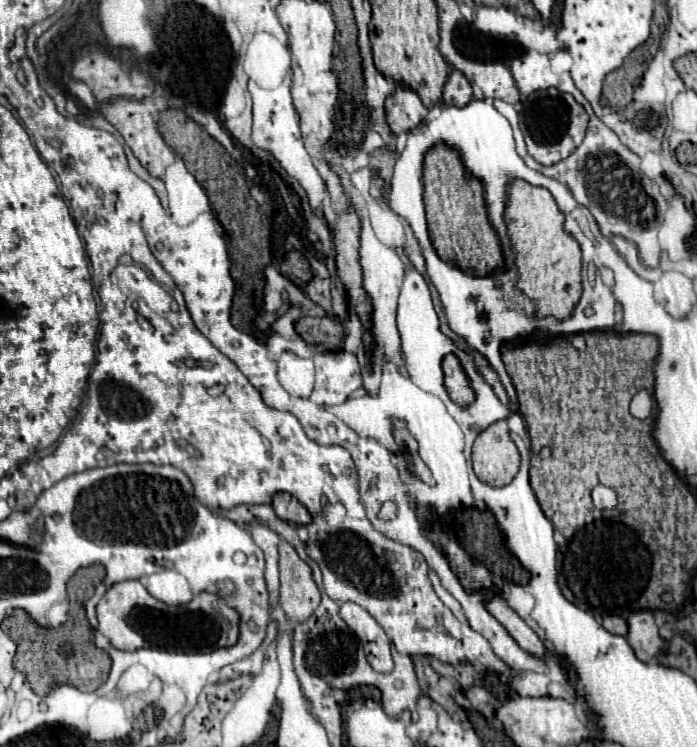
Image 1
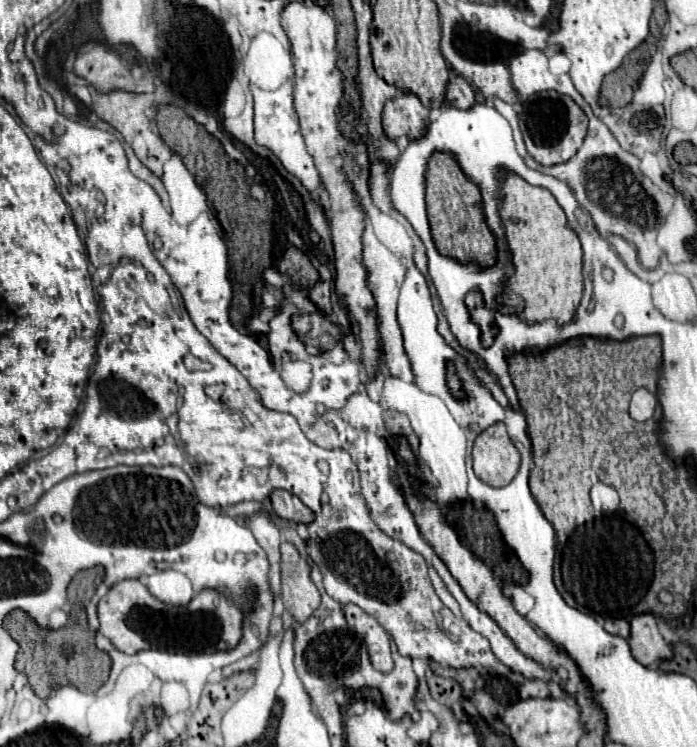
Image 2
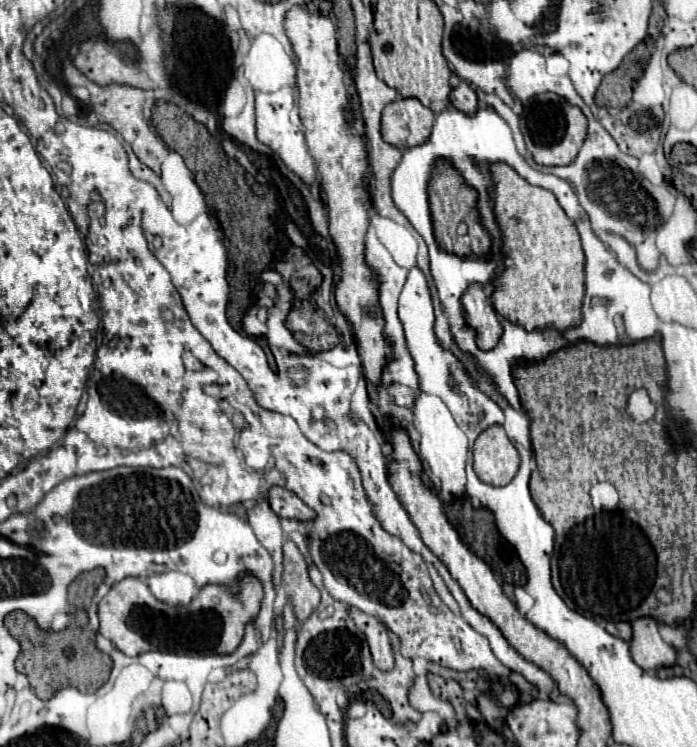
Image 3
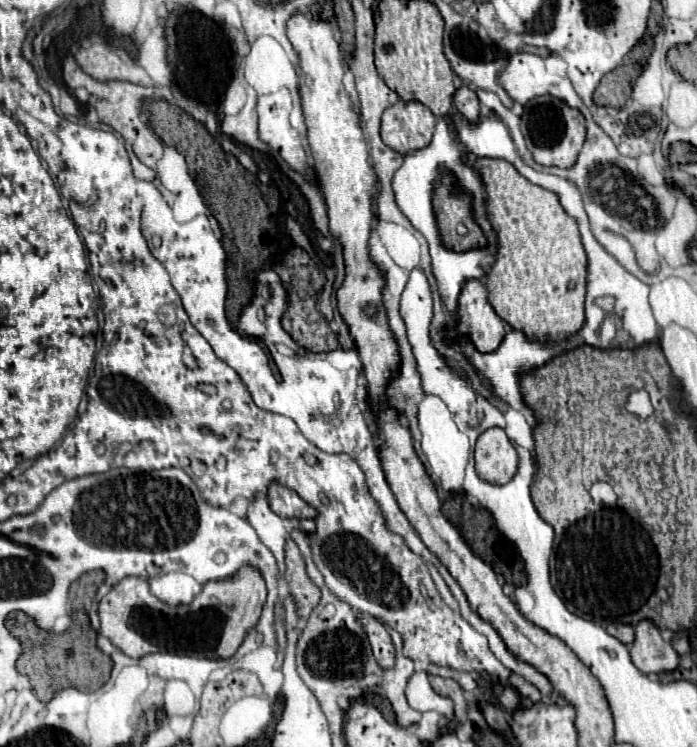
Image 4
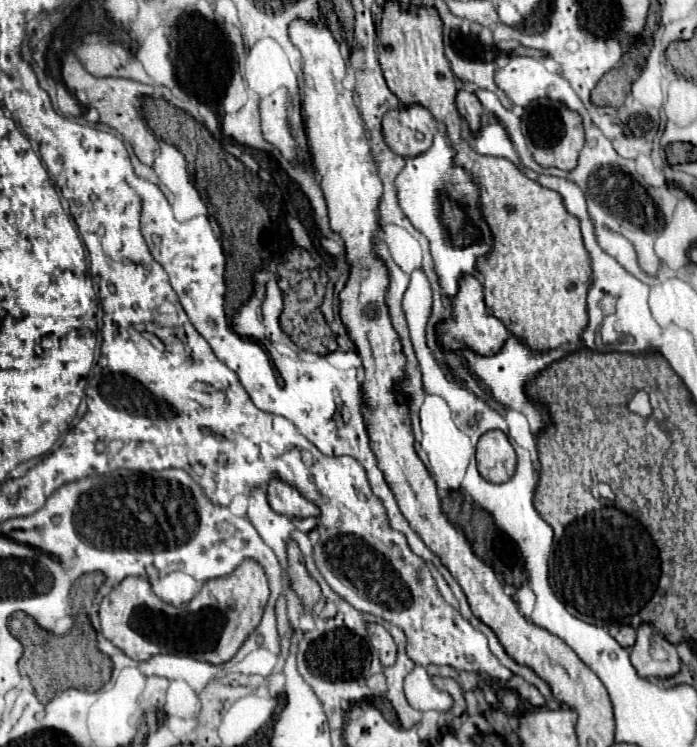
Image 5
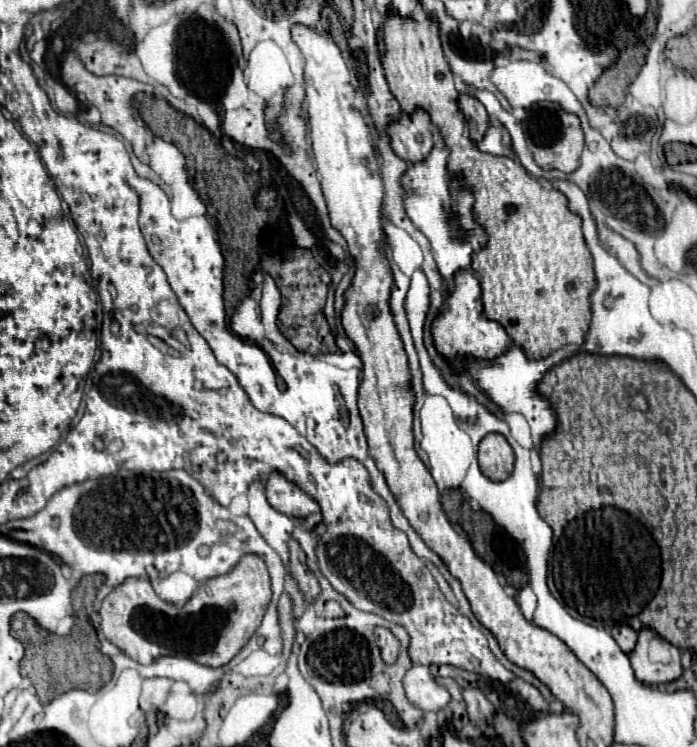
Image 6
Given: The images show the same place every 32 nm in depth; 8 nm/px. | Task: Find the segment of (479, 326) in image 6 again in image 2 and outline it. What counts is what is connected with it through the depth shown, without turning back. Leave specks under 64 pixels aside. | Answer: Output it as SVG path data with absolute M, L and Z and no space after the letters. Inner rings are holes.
M474 292L466 296L466 304L470 304L470 312L474 312L474 320L482 324L482 332L486 332L486 336L482 336L482 344L486 344L488 348L490 344L494 344L494 340L490 340L490 336L494 336L494 328L490 328L490 320L494 320L494 312L490 312L490 308L482 304L482 296L474 296Z

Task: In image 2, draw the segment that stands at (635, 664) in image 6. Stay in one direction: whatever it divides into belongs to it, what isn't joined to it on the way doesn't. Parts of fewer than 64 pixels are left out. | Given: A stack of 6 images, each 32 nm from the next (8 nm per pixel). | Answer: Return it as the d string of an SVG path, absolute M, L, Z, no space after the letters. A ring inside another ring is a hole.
M642 614L630 620L630 650L632 656L646 666L654 666L660 660L670 660L672 654L672 646L664 642L664 638L658 632L656 626L656 618L652 614Z

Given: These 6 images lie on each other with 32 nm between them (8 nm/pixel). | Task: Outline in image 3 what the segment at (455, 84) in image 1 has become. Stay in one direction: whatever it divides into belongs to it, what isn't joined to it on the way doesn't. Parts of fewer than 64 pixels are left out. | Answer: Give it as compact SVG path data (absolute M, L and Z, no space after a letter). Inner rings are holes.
M460 82L460 84L450 92L450 102L452 102L452 106L458 108L460 112L474 112L474 108L478 108L476 92L474 92L466 82Z

